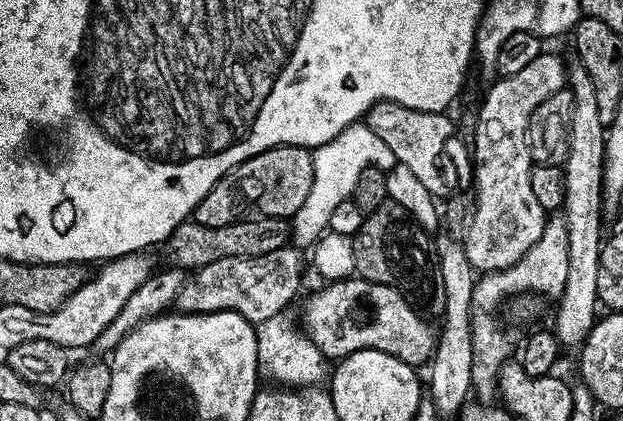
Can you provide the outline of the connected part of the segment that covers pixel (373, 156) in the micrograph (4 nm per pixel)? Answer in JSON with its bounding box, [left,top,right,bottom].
[290,121,397,248]

